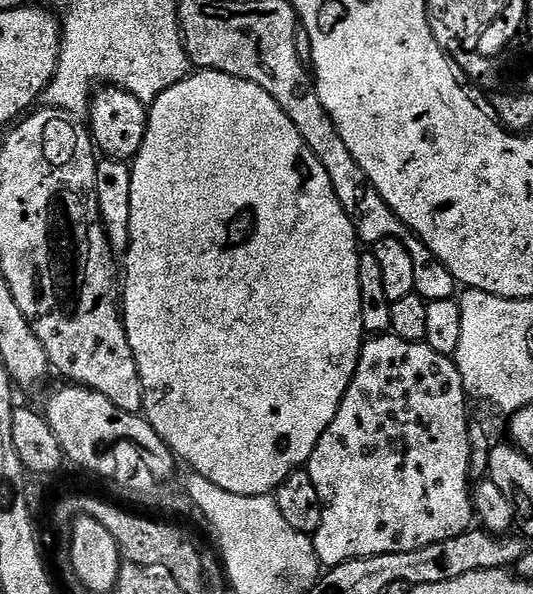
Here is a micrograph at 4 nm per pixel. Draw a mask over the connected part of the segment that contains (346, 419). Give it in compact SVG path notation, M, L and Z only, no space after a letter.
M392 332L371 337L363 345L362 355L358 358L358 371L350 381L348 392L332 424L328 424L324 436L320 436L308 463L312 484L316 484L316 492L320 492L320 500L324 508L324 520L320 520L320 528L312 536L312 549L323 567L339 566L357 558L371 558L396 552L416 552L420 548L428 548L428 544L440 544L440 540L460 536L471 529L476 515L472 501L470 445L468 444L470 422L468 417L466 418L466 402L468 403L468 395L458 371L457 361L453 357L436 352L425 342L400 340Z

